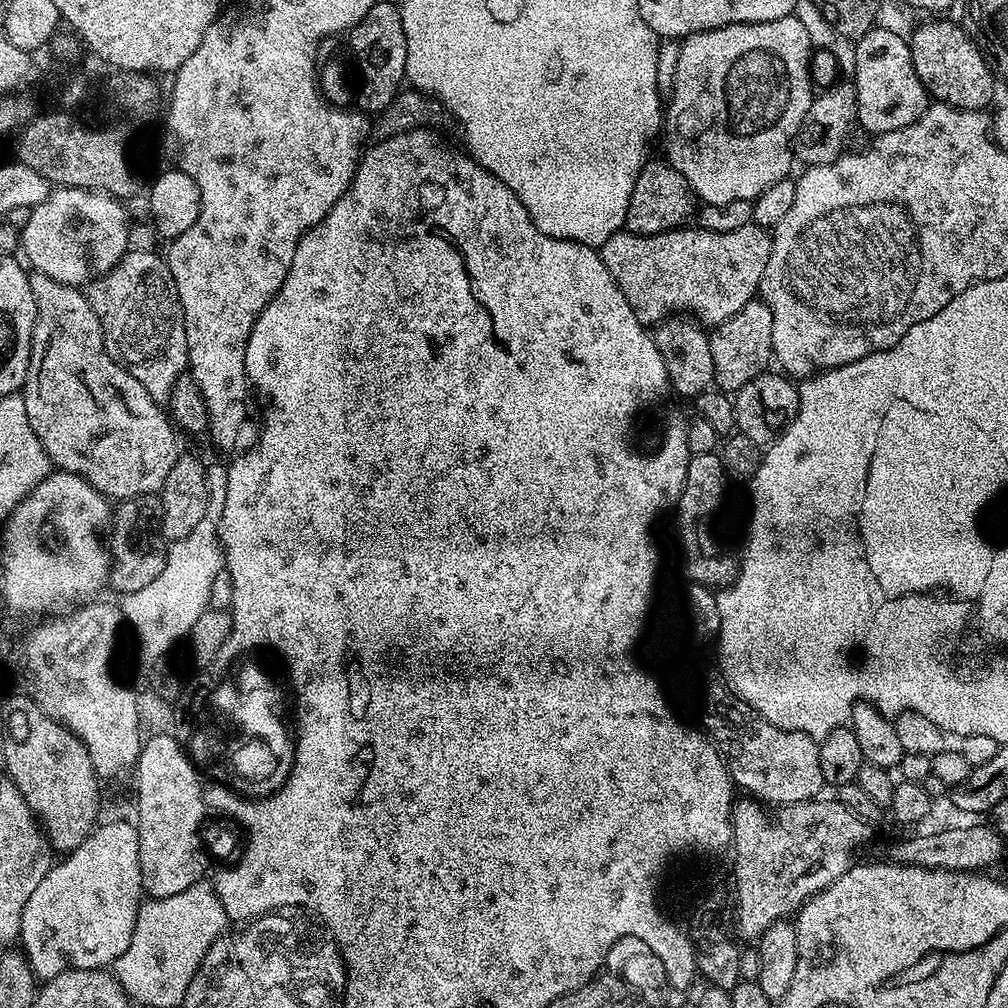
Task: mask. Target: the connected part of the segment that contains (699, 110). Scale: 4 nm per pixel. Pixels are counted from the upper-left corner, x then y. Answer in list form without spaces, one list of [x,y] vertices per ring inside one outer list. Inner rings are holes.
[[[795,14],[774,22],[722,26],[709,32],[690,34],[679,41],[680,53],[676,56],[676,73],[672,76],[672,97],[669,100],[667,97],[666,115],[662,120],[663,155],[667,163],[686,178],[693,193],[699,199],[701,196],[704,204],[753,201],[762,190],[766,190],[766,186],[774,186],[774,182],[791,173],[788,171],[794,161],[794,141],[814,99],[814,85],[808,69],[814,51],[812,42],[814,36],[806,32]],[[730,88],[736,88],[732,94],[740,94],[738,124],[736,114],[732,114],[736,108],[722,110],[722,104],[730,104],[726,94]]]

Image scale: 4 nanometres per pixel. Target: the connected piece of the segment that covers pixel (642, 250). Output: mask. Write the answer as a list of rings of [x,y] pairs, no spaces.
[[[750,223],[738,226],[738,230],[730,230],[730,234],[718,234],[699,226],[688,227],[677,226],[653,236],[621,230],[605,244],[599,245],[598,251],[606,270],[614,278],[618,290],[622,290],[626,302],[630,302],[630,310],[634,310],[642,325],[655,326],[669,316],[691,314],[701,325],[715,326],[738,314],[746,302],[757,299],[772,249],[769,229]]]

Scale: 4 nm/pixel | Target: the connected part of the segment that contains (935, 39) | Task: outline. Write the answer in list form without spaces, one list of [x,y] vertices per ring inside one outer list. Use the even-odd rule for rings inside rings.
[[[928,20],[925,24],[918,25],[913,30],[912,36],[910,35],[910,47],[912,49],[912,65],[914,70],[918,74],[922,86],[928,91],[929,97],[933,101],[949,104],[958,110],[984,112],[987,109],[987,104],[991,102],[992,95],[996,92],[996,84],[998,85],[997,77],[994,75],[985,53],[979,47],[977,47],[978,49],[956,48],[956,28],[950,21]]]

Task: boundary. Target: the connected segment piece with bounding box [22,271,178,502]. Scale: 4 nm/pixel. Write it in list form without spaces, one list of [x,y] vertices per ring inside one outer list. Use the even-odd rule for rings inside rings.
[[[33,271],[28,281],[34,294],[36,321],[32,331],[30,366],[22,395],[26,418],[38,442],[42,442],[44,455],[59,471],[78,474],[90,482],[94,490],[113,501],[155,497],[163,489],[178,459],[178,432],[169,413],[158,401],[150,398],[146,386],[142,386],[138,378],[134,378],[117,360],[112,359],[104,345],[98,314],[94,314],[87,295],[79,287],[54,282],[54,278],[38,271]]]

